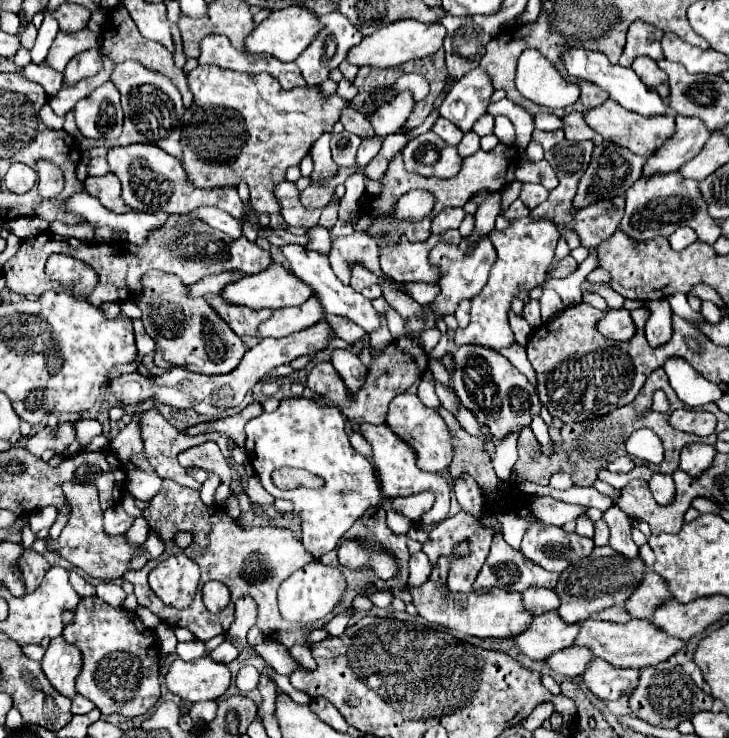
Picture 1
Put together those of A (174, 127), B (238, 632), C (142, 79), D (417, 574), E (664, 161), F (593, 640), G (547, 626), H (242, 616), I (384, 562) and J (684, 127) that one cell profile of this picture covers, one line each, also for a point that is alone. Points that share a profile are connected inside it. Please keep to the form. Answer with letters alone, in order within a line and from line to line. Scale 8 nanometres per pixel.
A C
B H
D
E J
F
G
I

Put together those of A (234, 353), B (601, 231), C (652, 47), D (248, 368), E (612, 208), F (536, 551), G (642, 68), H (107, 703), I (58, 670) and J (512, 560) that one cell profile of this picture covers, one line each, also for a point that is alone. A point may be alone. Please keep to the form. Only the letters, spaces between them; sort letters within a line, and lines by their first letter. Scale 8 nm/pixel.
A
B E
C
D
F
G
H
I
J

